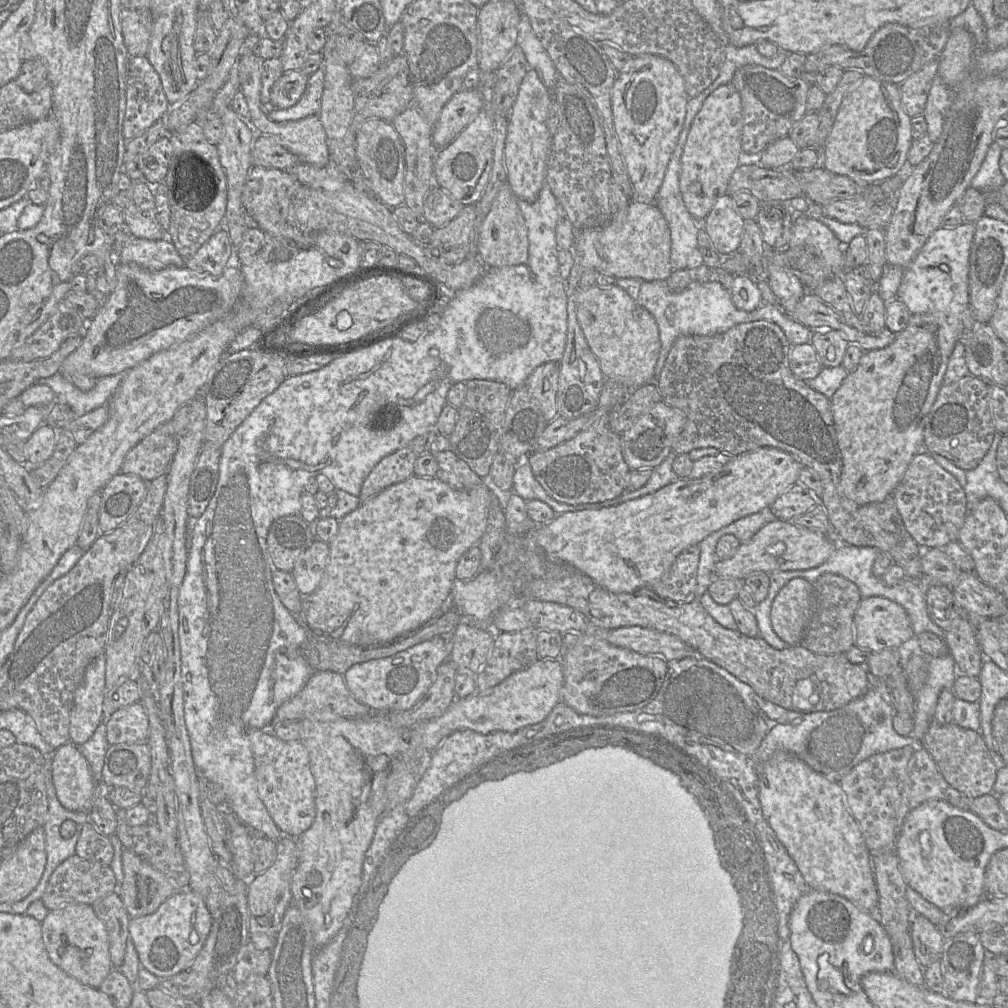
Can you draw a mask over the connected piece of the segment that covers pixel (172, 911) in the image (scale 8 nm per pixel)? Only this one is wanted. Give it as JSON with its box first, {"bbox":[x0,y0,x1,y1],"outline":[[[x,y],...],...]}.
{"bbox":[129,889,213,979],"outline":[[[191,889],[180,890],[148,915],[131,918],[129,934],[141,966],[160,979],[169,978],[191,966],[212,928],[213,917],[202,897]]]}

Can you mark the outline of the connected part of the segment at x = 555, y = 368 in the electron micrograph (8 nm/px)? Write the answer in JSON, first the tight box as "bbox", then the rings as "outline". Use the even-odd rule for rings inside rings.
{"bbox":[524,361,560,422],"outline":[[[552,361],[537,367],[524,385],[538,402],[547,422],[558,416],[558,384],[560,361]]]}

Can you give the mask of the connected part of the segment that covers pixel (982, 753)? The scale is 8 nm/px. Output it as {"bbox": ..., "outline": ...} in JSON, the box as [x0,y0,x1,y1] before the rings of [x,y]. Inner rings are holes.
{"bbox":[920,720,1000,800],"outline":[[[932,720],[920,744],[951,787],[973,800],[992,792],[1000,766],[993,759],[980,731],[963,728],[953,722],[942,725]]]}

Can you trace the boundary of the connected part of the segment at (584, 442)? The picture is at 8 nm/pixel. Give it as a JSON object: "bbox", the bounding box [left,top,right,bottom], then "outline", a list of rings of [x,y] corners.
{"bbox":[528,412,631,505],"outline":[[[610,412],[604,413],[570,440],[528,455],[534,477],[551,498],[577,505],[603,502],[626,492],[631,470],[623,457],[621,435],[610,429],[609,418]]]}

